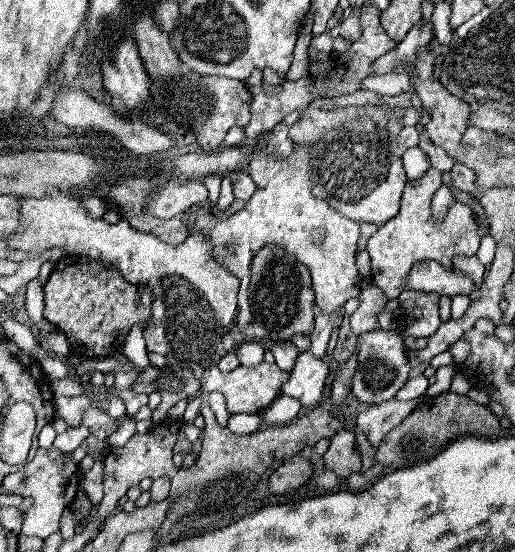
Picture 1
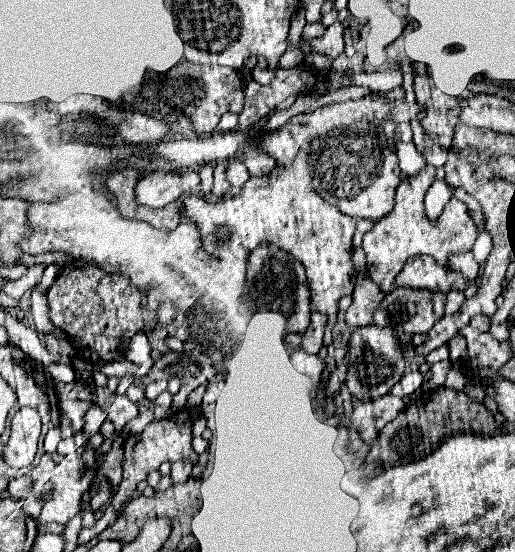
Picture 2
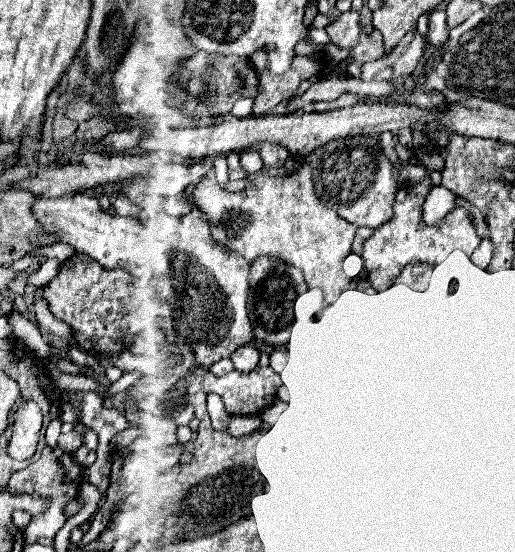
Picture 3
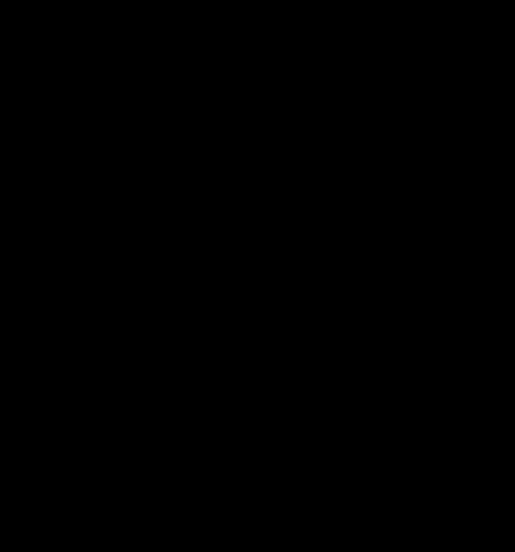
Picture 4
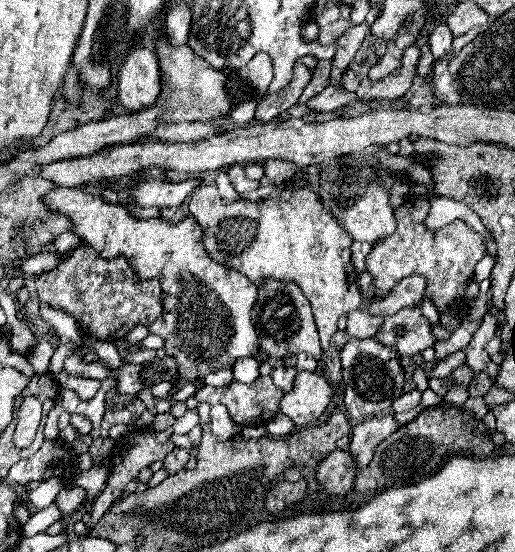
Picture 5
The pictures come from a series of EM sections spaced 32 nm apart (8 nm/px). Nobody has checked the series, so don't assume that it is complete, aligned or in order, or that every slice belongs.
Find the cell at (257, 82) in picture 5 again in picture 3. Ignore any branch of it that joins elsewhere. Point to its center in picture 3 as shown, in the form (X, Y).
(260, 59)

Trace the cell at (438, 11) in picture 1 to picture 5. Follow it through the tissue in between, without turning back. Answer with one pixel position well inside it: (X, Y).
(441, 38)

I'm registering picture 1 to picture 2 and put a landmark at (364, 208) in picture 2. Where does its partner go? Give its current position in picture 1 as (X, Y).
(369, 212)

